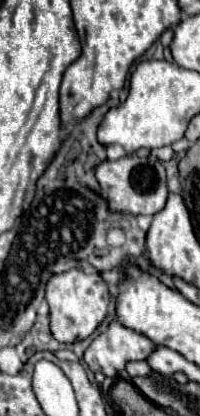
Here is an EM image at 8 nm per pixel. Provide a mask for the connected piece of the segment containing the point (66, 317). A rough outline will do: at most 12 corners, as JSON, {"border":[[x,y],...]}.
{"border":[[82,267],[46,287],[50,331],[86,339],[110,305],[108,283]]}

